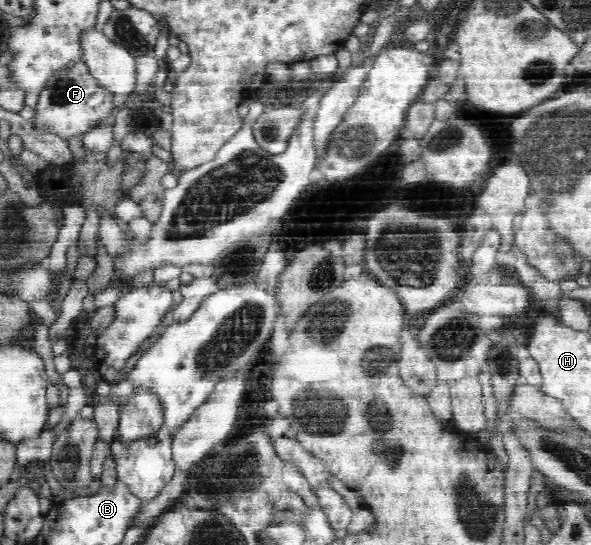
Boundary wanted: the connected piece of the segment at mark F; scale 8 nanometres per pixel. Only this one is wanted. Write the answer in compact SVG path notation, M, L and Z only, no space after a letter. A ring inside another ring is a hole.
M81 58L75 59L69 65L53 71L45 80L37 105L36 128L43 132L52 131L64 139L80 135L109 112L113 98L115 95L99 84L86 63Z

